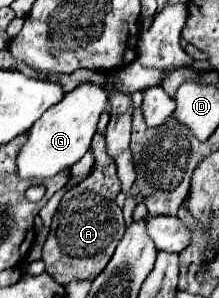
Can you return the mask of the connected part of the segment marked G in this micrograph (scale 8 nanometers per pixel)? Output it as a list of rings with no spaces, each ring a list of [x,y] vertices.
[[[87,81],[75,87],[73,91],[65,93],[65,97],[57,105],[53,105],[53,109],[47,109],[37,119],[37,125],[33,125],[33,129],[29,131],[29,139],[25,141],[17,157],[19,177],[21,179],[29,179],[29,177],[47,179],[71,167],[73,163],[77,163],[89,151],[91,139],[97,131],[99,117],[105,109],[107,109],[107,93],[97,83]]]

